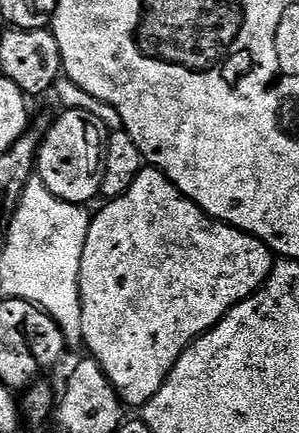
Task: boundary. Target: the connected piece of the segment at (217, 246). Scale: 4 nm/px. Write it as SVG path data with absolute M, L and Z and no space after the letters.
M143 168L140 176L132 180L132 188L128 188L124 196L111 198L105 205L106 207L99 214L95 213L90 219L88 240L84 244L84 256L80 260L82 342L90 349L87 350L89 357L98 361L100 368L108 376L112 388L118 393L123 403L127 407L141 408L152 400L152 396L156 396L156 392L160 392L160 388L166 383L166 377L172 372L180 356L201 334L208 333L233 306L240 304L246 298L251 298L261 290L268 276L274 271L276 258L270 247L265 246L260 239L242 230L237 230L235 226L229 226L227 222L218 222L211 218L191 198L185 198L159 170L153 168Z

